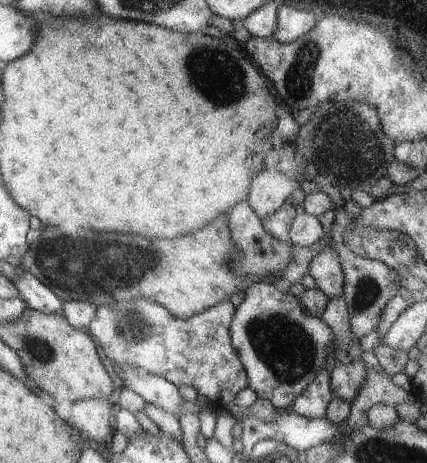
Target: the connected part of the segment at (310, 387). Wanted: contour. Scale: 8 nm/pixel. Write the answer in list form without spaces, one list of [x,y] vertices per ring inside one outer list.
[[[321,369],[313,380],[295,398],[289,410],[303,418],[320,419],[331,402],[332,390],[325,369]]]

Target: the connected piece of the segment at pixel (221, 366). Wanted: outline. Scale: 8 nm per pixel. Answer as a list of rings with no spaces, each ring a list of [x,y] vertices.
[[[135,300],[133,302],[119,302],[119,304],[109,304],[109,306],[99,305],[96,307],[94,319],[89,322],[86,330],[93,336],[93,340],[99,344],[104,356],[107,356],[111,364],[115,366],[119,363],[127,363],[134,367],[145,369],[151,374],[160,376],[171,382],[176,387],[191,386],[196,394],[201,394],[207,398],[209,405],[219,409],[233,409],[235,395],[247,387],[247,377],[240,363],[238,354],[234,346],[231,346],[227,326],[234,313],[233,304],[219,302],[203,312],[198,312],[195,316],[179,318],[171,316],[161,306],[149,304],[145,300]]]

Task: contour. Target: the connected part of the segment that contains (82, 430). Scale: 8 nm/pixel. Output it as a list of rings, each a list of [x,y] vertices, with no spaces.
[[[83,399],[71,406],[67,424],[71,424],[85,440],[93,440],[99,446],[99,442],[109,434],[113,413],[113,404],[107,399]]]

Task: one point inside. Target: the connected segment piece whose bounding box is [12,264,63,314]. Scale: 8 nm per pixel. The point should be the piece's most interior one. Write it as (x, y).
(37, 297)

